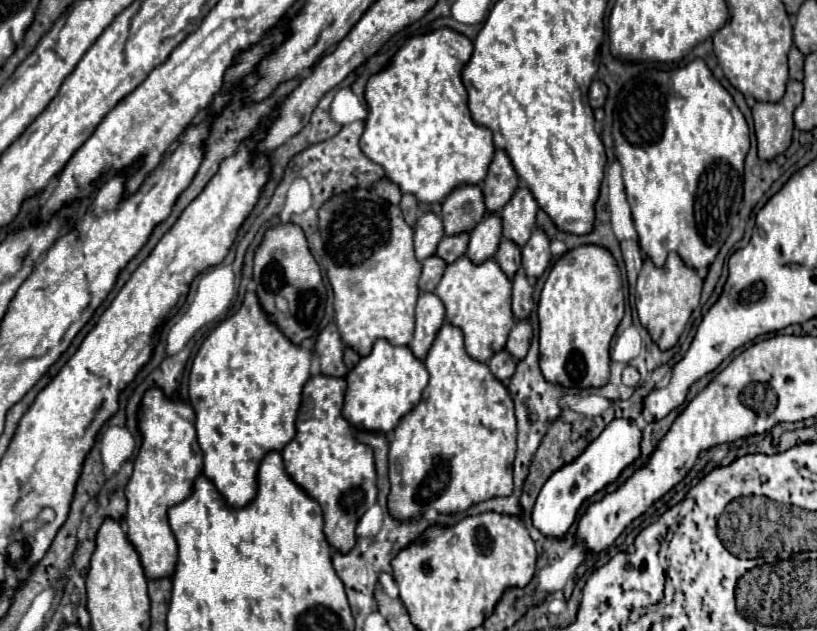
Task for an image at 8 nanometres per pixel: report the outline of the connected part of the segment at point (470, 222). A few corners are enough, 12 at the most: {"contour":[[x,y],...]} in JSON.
{"contour":[[477,184],[455,188],[443,200],[445,234],[471,230],[485,214]]}

